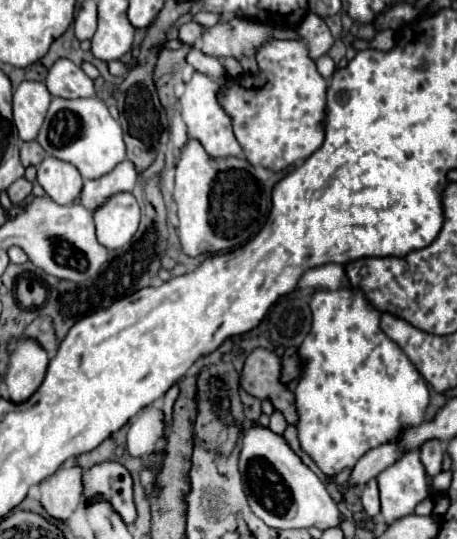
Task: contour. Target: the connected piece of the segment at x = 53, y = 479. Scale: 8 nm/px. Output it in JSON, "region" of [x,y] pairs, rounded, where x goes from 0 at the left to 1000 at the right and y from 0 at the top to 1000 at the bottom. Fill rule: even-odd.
{"region":[[[160,855],[142,859],[129,874],[90,896],[90,941],[125,967],[147,967],[182,926],[177,870]]]}

